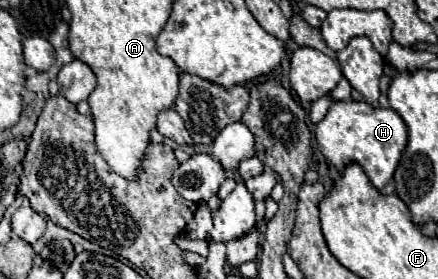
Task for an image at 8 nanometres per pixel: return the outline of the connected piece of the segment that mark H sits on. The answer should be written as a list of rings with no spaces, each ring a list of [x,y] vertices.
[[[333,102],[327,116],[315,126],[317,150],[325,156],[327,164],[339,174],[347,164],[359,164],[369,182],[381,190],[391,178],[399,164],[399,158],[407,146],[407,126],[393,108],[373,108],[367,102]]]

